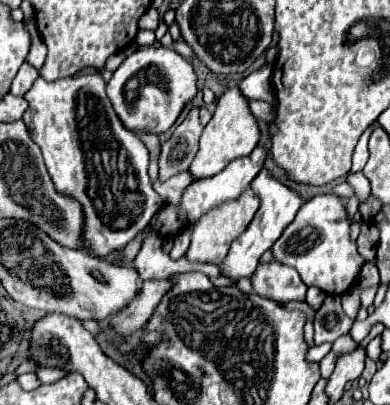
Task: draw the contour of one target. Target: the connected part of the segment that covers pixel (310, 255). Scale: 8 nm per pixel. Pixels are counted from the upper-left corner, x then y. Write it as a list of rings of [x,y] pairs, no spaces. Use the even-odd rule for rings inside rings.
[[[328,192],[314,196],[298,210],[294,222],[282,232],[272,246],[274,260],[284,262],[298,270],[306,286],[316,286],[324,294],[342,296],[358,280],[364,258],[358,254],[356,244],[350,238],[350,218],[346,212],[346,200]]]

